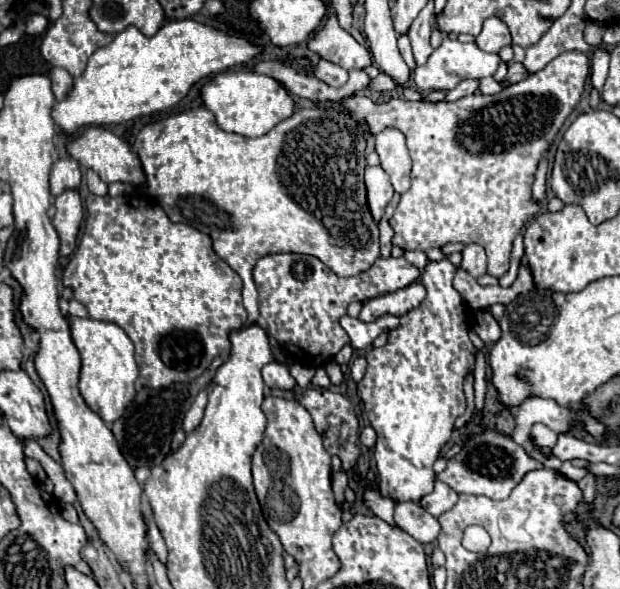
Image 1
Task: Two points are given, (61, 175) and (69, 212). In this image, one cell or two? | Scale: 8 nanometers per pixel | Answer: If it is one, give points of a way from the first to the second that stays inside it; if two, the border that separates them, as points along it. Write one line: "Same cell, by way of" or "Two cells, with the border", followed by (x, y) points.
Two cells, with the border (53, 199), (57, 198), (61, 193), (64, 193), (65, 191), (81, 191)

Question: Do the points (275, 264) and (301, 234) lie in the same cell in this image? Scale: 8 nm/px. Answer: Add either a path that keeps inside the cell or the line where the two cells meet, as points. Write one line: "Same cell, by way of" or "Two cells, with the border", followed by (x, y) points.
Two cells, with the border (259, 311), (258, 291), (252, 272), (257, 261), (265, 257), (265, 255), (277, 253), (312, 255), (320, 259), (327, 267), (330, 267), (339, 275)

